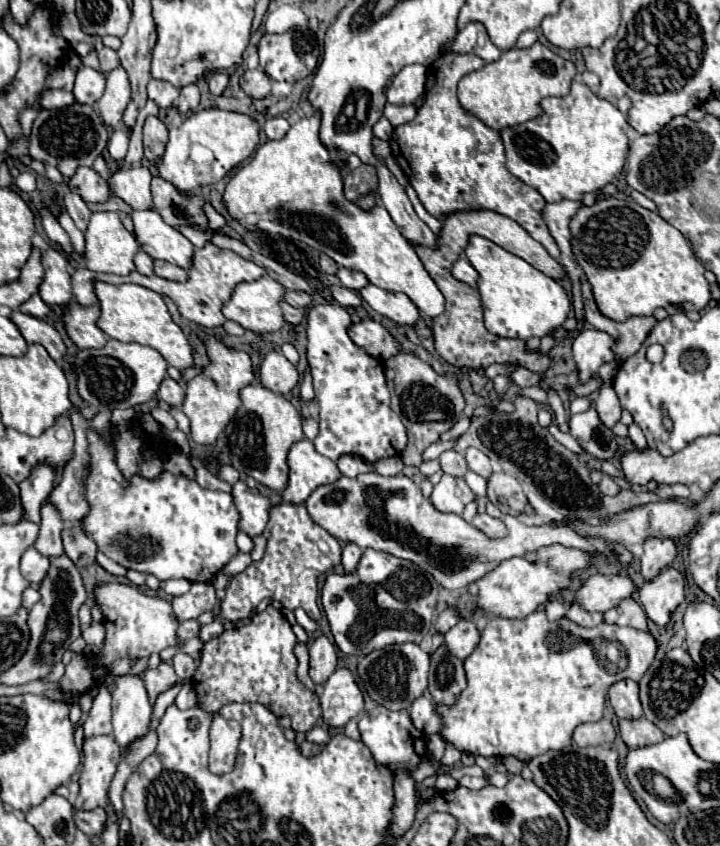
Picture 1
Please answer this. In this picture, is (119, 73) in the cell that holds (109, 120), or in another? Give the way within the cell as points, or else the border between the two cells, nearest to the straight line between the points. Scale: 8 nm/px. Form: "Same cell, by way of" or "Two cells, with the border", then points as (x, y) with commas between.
Same cell, by way of (117, 97)

